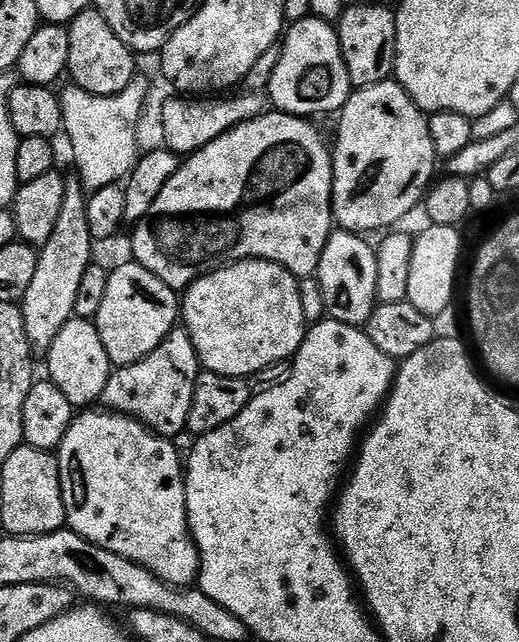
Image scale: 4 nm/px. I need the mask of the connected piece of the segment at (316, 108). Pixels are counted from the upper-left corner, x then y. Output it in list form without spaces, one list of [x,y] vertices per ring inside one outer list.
[[[311,14],[305,16],[305,20],[287,29],[280,48],[280,61],[266,92],[279,111],[292,116],[316,118],[319,112],[336,114],[354,91],[352,76],[340,49],[340,33],[327,20]]]

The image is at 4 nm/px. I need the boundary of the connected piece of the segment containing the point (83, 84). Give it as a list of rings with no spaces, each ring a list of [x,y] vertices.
[[[89,10],[80,12],[68,28],[70,38],[70,58],[67,75],[77,88],[85,88],[94,96],[118,94],[137,75],[138,60],[131,48],[126,47],[114,34],[100,12]]]

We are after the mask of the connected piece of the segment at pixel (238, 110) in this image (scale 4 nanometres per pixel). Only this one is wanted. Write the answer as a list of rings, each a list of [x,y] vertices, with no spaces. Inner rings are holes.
[[[248,90],[245,91],[246,94],[238,93],[217,96],[172,94],[176,96],[164,101],[162,108],[159,107],[158,110],[165,145],[177,155],[188,156],[237,125],[264,114],[268,100],[263,91]]]

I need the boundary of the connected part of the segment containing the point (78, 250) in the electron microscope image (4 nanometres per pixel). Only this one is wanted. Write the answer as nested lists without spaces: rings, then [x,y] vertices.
[[[72,178],[67,181],[62,214],[58,214],[54,234],[50,234],[48,241],[39,249],[34,279],[30,281],[30,286],[22,297],[24,325],[28,343],[33,349],[46,350],[50,347],[58,330],[73,317],[76,311],[78,286],[82,282],[82,274],[86,274],[88,265],[94,260],[92,256],[94,239],[87,225],[88,199],[79,179]]]

